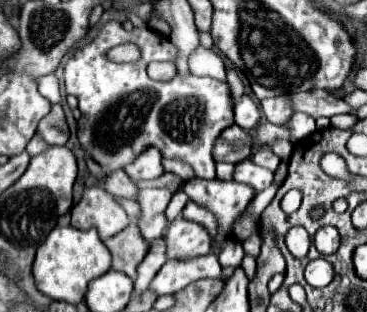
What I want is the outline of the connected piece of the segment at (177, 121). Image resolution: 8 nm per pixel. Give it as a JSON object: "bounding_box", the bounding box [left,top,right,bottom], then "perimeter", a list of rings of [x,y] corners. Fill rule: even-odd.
{"bounding_box":[65,21,233,179],"perimeter":[[[109,21],[101,27],[97,37],[91,39],[83,49],[75,51],[73,57],[65,65],[65,91],[69,95],[75,95],[79,99],[81,119],[77,127],[77,137],[81,147],[89,157],[93,157],[101,167],[115,171],[123,169],[127,163],[131,163],[143,149],[157,147],[163,157],[169,159],[181,159],[189,163],[195,169],[197,177],[203,179],[215,179],[215,161],[213,161],[213,145],[215,139],[221,135],[223,129],[233,125],[233,97],[229,93],[229,85],[225,81],[217,81],[211,77],[173,77],[171,81],[151,81],[147,77],[147,63],[149,61],[175,61],[179,57],[179,51],[175,51],[175,45],[169,41],[169,37],[159,35],[157,31],[149,27],[133,27],[133,31],[125,31],[117,21]],[[121,43],[135,43],[141,51],[141,59],[135,63],[111,63],[105,53]]]}

